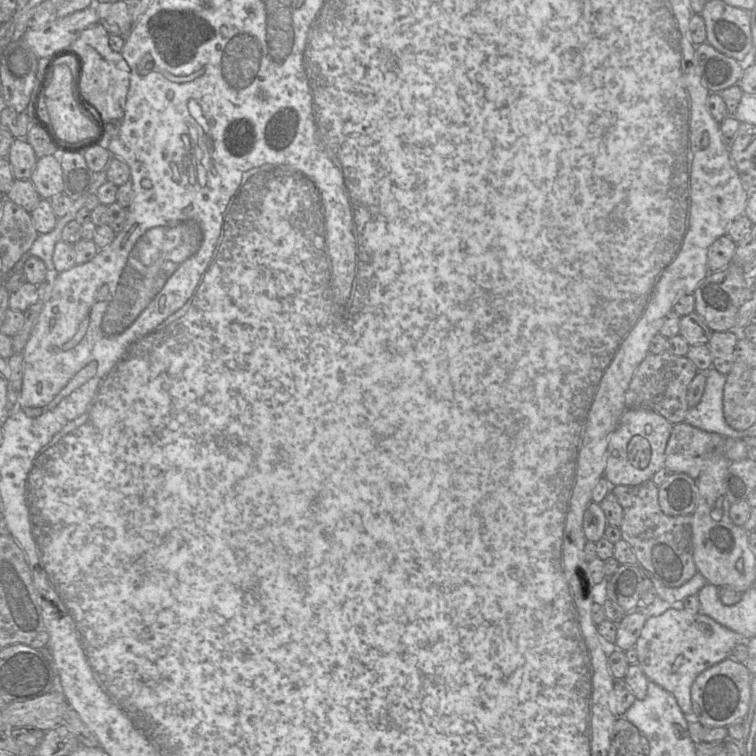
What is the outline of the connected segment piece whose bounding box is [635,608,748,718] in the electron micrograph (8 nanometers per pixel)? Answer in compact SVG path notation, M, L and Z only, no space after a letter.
M669 608L663 614L646 620L635 645L637 665L649 681L675 697L686 717L693 718L691 687L695 679L703 671L728 658L735 646L747 641L701 612Z

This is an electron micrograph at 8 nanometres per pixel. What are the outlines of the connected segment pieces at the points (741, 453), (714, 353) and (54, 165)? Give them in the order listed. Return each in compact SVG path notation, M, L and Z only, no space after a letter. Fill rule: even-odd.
M686 422L674 424L665 450L665 467L672 473L685 473L695 480L716 454L722 454L731 463L748 457L748 447L742 439L706 432Z
M714 331L711 334L709 347L712 367L723 375L727 375L733 366L734 350L741 334L738 331Z
M58 153L38 158L30 177L41 199L51 199L63 193L63 171Z

